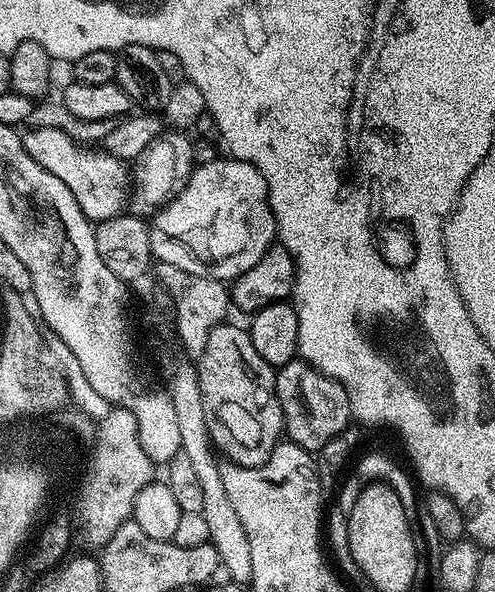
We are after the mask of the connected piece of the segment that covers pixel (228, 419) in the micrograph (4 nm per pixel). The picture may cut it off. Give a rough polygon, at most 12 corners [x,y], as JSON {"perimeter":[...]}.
{"perimeter":[[224,322],[197,356],[211,442],[256,468],[284,435],[271,367]]}

